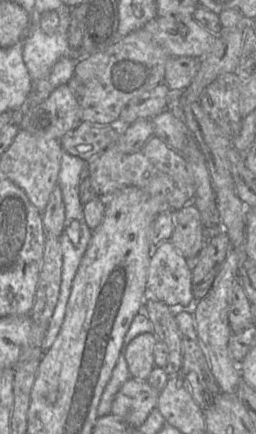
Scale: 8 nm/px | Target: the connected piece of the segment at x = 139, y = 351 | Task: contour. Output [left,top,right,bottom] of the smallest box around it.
[125,333,158,381]

